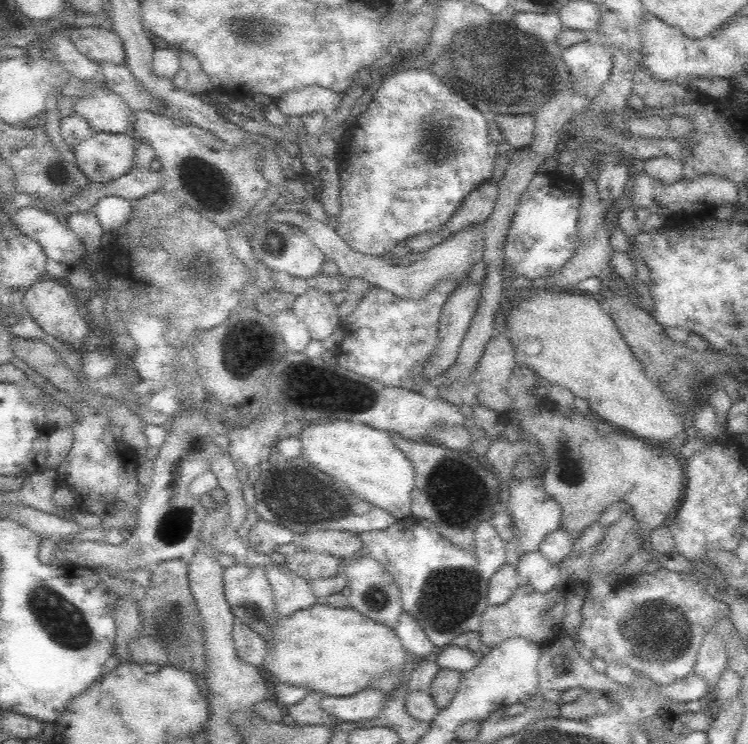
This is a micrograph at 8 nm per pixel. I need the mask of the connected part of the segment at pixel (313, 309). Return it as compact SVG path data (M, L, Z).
M308 288L306 294L298 296L292 314L306 326L312 340L324 342L336 332L336 326L344 324L344 320L338 318L338 304L332 302L328 292L322 292L318 288Z

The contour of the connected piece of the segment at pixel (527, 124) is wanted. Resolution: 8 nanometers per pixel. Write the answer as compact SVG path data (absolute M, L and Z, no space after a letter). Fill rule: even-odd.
M504 114L494 118L504 142L508 142L514 150L522 150L534 140L534 114Z

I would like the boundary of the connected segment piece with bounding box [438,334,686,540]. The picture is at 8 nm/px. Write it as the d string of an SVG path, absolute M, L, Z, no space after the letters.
M508 334L490 338L468 384L438 386L438 394L454 406L482 404L498 412L502 418L514 418L514 414L520 416L520 428L530 434L528 438L536 440L536 462L548 474L546 494L558 502L562 510L562 530L570 534L572 540L592 524L598 524L606 508L612 508L616 502L626 502L632 508L634 520L642 528L642 536L650 538L656 528L664 526L664 520L670 518L682 500L686 474L682 472L676 454L662 454L664 450L660 444L634 438L632 434L616 432L604 436L598 432L600 422L590 424L576 406L554 406L544 394L512 398L508 394L508 380L516 366L520 364L516 362Z

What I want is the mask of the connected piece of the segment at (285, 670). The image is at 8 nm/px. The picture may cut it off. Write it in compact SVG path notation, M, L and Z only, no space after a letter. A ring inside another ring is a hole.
M314 604L312 608L302 608L292 616L278 618L272 628L272 636L274 640L266 646L268 656L262 672L272 682L294 684L310 692L322 692L324 696L354 696L356 692L370 688L372 680L380 678L382 674L396 668L406 668L410 672L414 664L414 658L410 658L410 654L404 650L396 630L368 620L366 616L362 616L362 612L354 608L334 608L328 604Z

